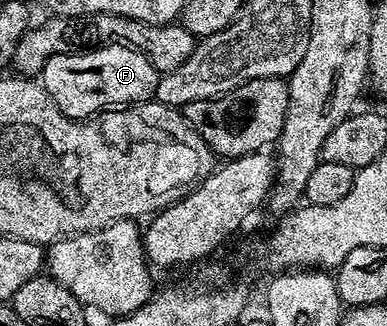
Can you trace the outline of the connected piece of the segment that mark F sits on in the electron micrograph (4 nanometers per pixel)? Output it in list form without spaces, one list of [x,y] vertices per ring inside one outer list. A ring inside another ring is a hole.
[[[121,43],[95,45],[90,49],[76,49],[70,53],[54,55],[43,66],[41,82],[62,115],[70,119],[86,120],[120,105],[146,103],[154,96],[161,78],[149,60]]]

